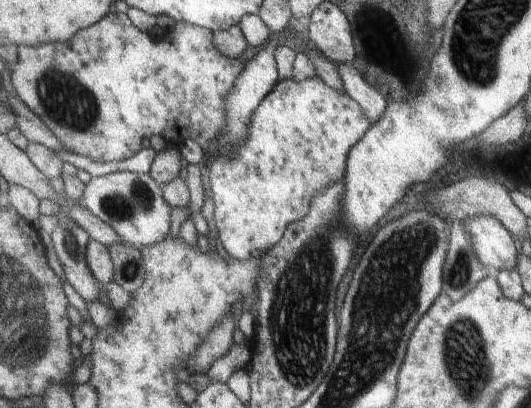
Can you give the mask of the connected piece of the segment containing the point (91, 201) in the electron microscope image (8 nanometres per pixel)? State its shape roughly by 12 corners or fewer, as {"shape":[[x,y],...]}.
{"shape":[[149,173],[94,176],[70,198],[145,248],[169,237],[172,206]]}

